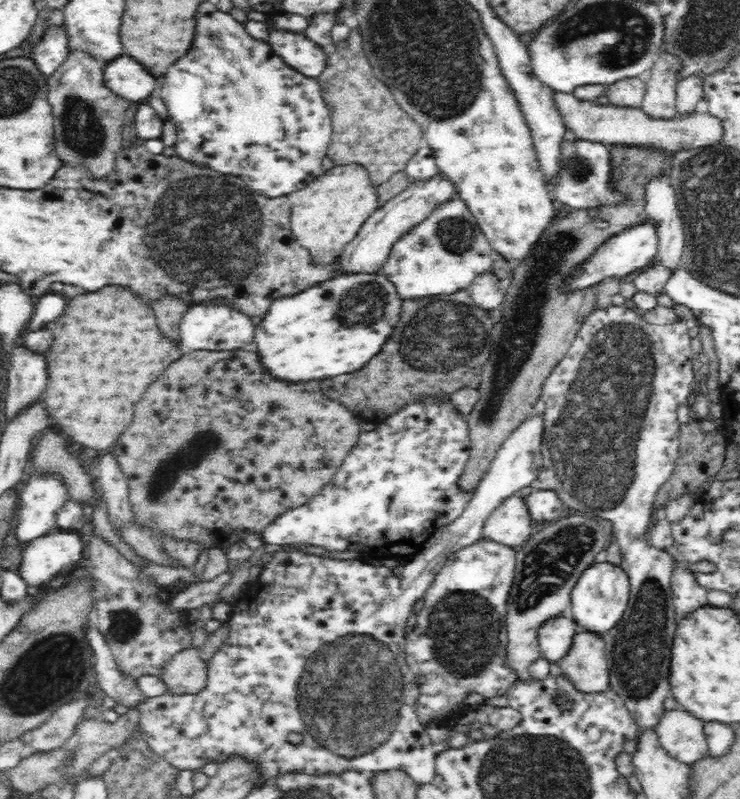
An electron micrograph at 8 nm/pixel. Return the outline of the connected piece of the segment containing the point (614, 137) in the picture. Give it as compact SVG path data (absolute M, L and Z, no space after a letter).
M552 90L551 99L563 123L579 140L629 148L650 149L674 154L690 148L720 143L722 130L716 117L708 112L691 112L670 120L652 118L642 107L618 104L598 104L593 100L579 100L573 93Z

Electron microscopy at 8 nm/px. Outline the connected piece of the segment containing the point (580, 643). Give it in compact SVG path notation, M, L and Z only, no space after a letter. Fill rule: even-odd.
M588 632L575 635L571 652L558 665L576 691L584 694L598 694L611 690L610 660L607 646L600 636Z

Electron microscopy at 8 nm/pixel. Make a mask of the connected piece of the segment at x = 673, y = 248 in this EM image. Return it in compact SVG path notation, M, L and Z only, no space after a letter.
M658 172L645 178L643 182L645 214L654 225L657 236L657 261L675 271L681 267L680 256L686 240L684 217L677 203L674 187L670 183L668 172Z

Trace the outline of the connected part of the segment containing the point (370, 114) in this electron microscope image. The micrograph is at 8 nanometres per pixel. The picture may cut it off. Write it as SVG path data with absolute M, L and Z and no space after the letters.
M358 27L350 29L343 39L332 42L325 49L326 66L317 76L332 116L332 137L327 155L335 164L348 160L360 160L378 184L392 174L392 170L404 170L408 158L425 142L420 124L410 118L398 104L390 88L374 76L372 66L364 52L362 35Z

